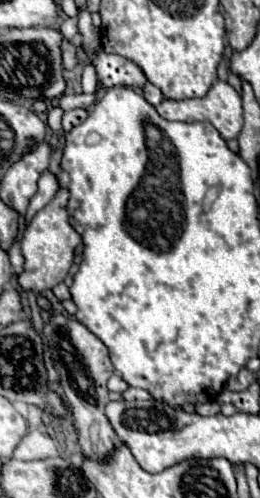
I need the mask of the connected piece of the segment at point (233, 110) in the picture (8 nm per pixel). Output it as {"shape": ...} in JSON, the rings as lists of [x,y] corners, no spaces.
{"shape":[[[217,81],[209,93],[201,99],[183,99],[183,101],[173,101],[165,99],[161,105],[157,105],[157,111],[161,117],[169,121],[209,121],[219,135],[229,141],[235,139],[243,127],[243,109],[241,109],[241,95],[225,81]]]}

